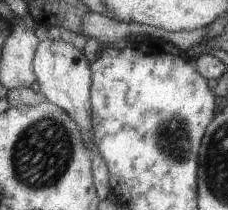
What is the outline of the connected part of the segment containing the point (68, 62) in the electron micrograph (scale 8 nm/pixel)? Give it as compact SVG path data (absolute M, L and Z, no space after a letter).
M45 39L38 43L33 58L34 72L40 84L40 94L43 100L65 109L81 129L81 137L88 148L93 140L92 108L92 73L89 62L82 50L72 43Z

